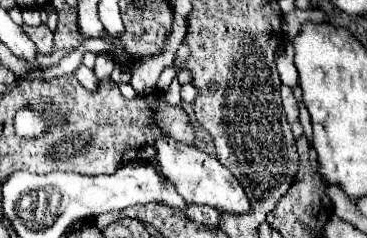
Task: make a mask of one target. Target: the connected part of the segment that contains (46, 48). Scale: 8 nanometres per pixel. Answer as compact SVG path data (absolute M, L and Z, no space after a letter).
M23 25L23 31L33 39L33 43L37 43L39 53L49 55L53 51L53 47L55 47L55 43L53 43L53 31L47 25L39 25L39 27Z

